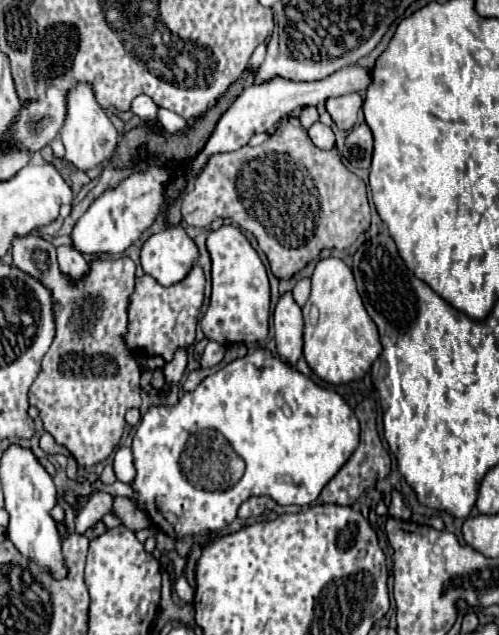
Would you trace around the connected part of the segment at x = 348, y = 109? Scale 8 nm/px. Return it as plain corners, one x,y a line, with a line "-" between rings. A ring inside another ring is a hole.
349,93
349,95
327,99
329,115
333,117
335,125
345,131
349,131
355,125
361,105
363,105
363,99
359,93

